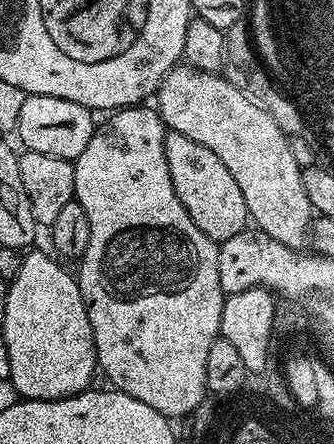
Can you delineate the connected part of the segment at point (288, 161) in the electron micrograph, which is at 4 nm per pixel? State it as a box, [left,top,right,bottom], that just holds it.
[154,63,314,250]

